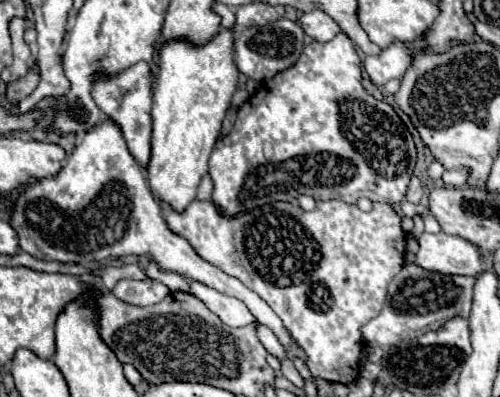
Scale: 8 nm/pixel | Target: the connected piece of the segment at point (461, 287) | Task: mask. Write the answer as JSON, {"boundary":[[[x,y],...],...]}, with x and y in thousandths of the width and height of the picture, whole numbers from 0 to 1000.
{"boundary":[[[810,665],[806,680],[782,705],[774,766],[766,771],[762,791],[722,826],[726,851],[742,872],[782,877],[786,866],[802,866],[810,846],[834,846],[854,831],[874,831],[890,806],[902,806],[906,796],[938,796],[942,746],[946,700],[938,695],[886,695],[854,685],[834,665]]]}

